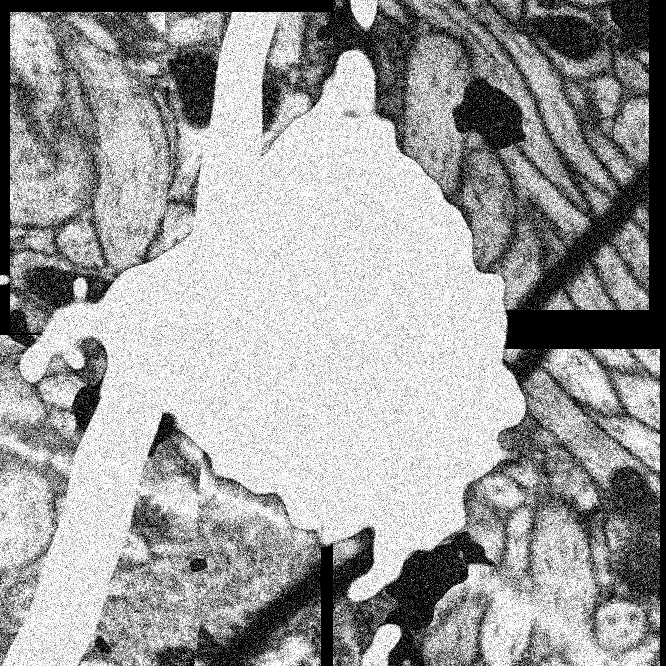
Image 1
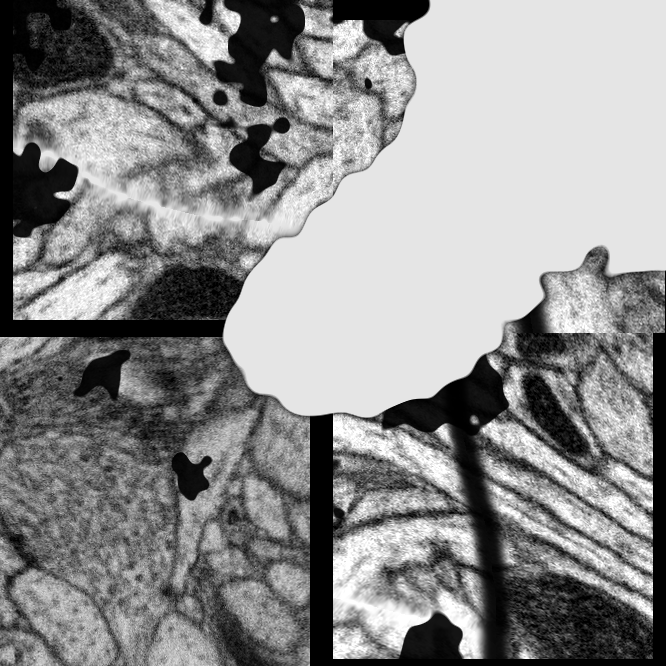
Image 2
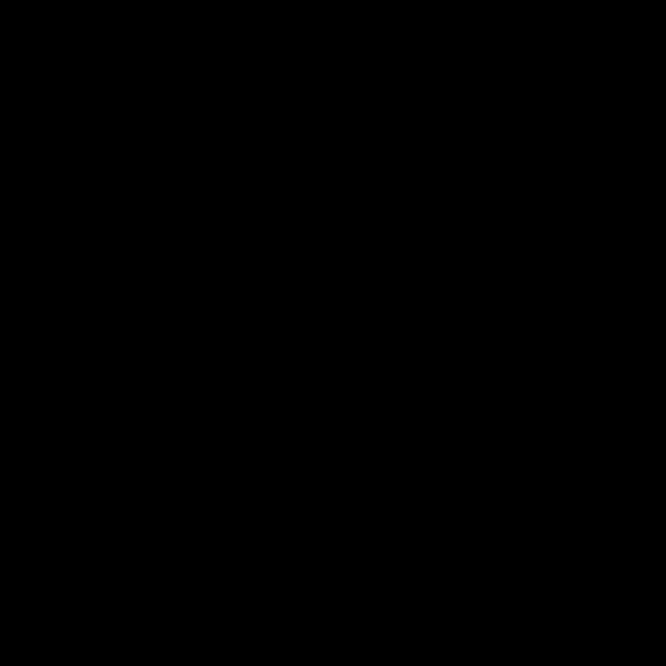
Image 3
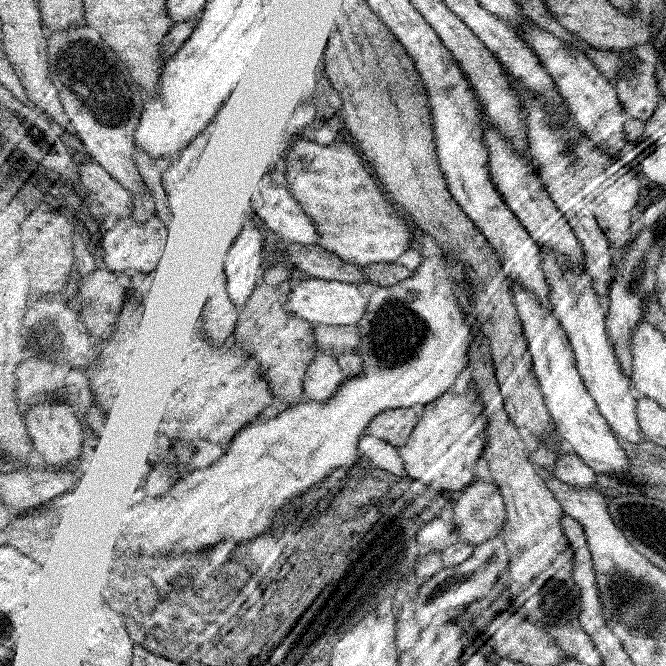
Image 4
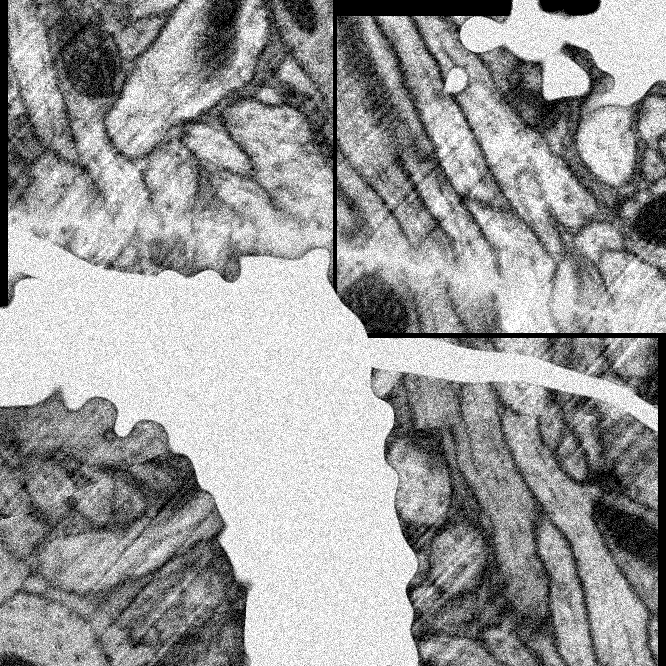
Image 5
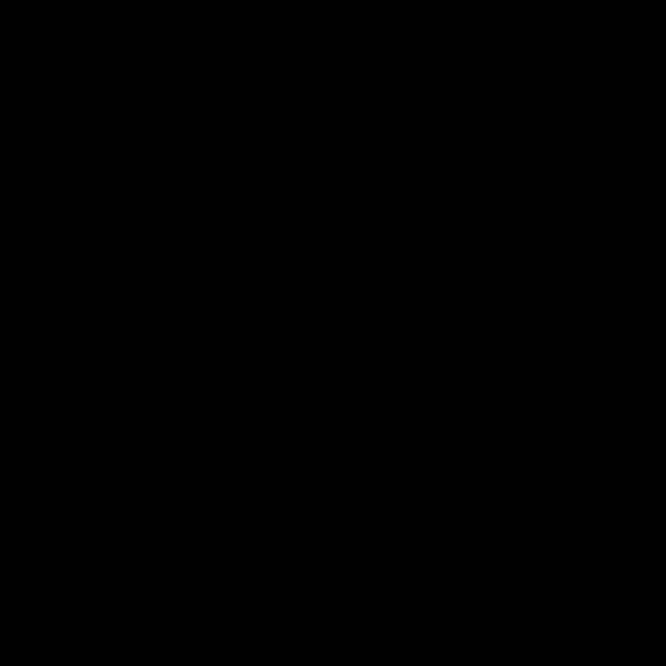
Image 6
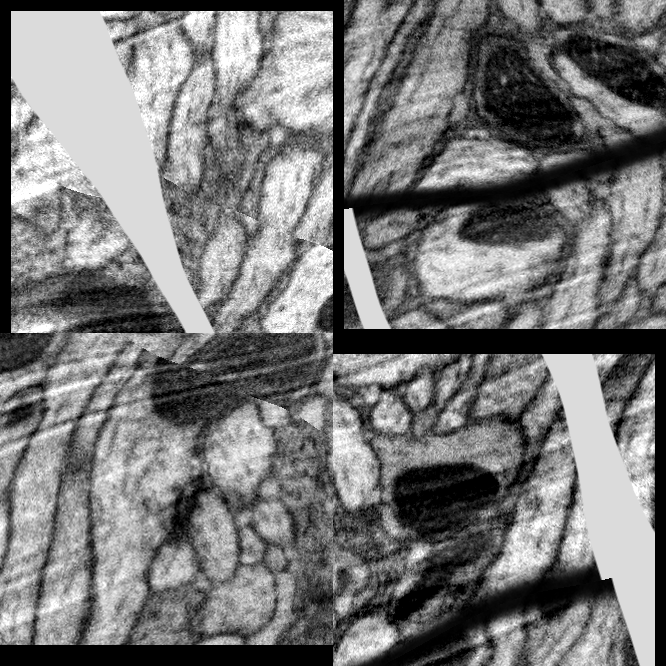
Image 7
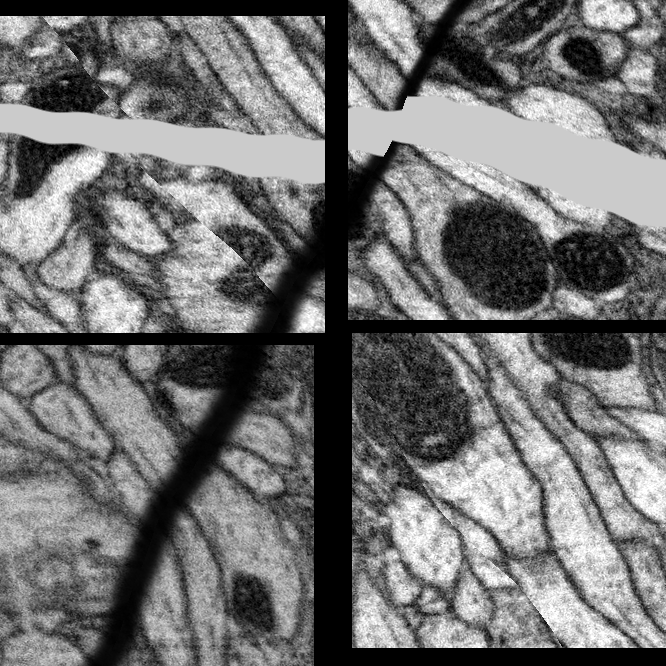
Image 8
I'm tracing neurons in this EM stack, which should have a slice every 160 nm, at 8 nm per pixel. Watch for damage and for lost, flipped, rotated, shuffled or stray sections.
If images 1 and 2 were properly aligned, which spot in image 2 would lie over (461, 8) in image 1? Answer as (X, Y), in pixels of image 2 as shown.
(593, 505)

